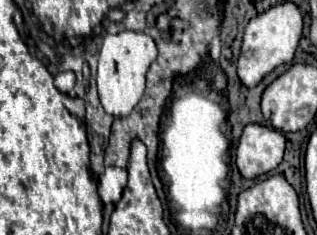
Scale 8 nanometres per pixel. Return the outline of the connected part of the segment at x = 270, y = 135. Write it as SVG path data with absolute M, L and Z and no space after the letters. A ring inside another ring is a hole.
M246 125L236 147L236 167L244 179L258 179L282 163L284 135L264 125Z

